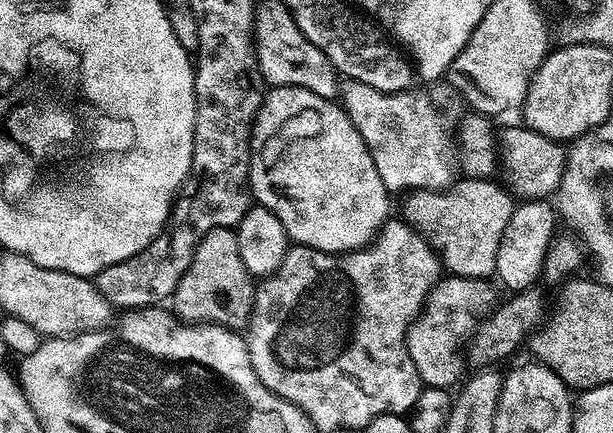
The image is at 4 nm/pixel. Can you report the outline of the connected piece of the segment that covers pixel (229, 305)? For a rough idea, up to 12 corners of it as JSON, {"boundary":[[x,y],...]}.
{"boundary":[[233,228],[202,237],[172,298],[187,323],[241,330],[256,285]]}

